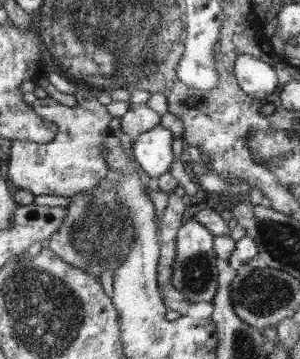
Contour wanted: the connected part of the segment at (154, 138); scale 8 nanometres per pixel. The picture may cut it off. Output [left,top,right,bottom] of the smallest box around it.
[132,125,173,178]

